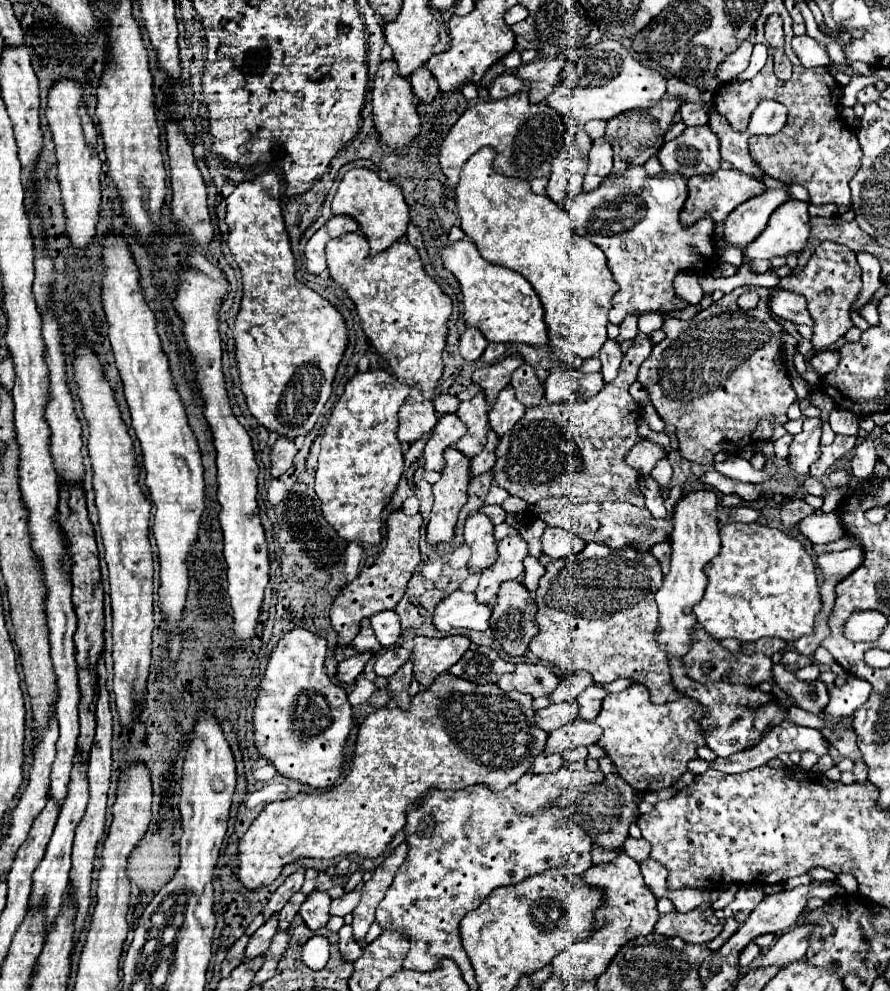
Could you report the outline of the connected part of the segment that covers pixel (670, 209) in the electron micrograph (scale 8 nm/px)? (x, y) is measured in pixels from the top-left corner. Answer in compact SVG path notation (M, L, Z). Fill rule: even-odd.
M627 166L623 174L609 174L599 188L581 192L567 206L575 232L597 244L605 256L619 290L611 300L609 322L621 324L633 310L637 314L659 310L683 310L685 302L673 290L677 272L707 272L715 266L713 238L715 222L709 216L699 218L691 226L683 226L679 214L687 200L687 180L681 174L661 172L649 176L645 166ZM605 206L617 206L619 212L605 212Z

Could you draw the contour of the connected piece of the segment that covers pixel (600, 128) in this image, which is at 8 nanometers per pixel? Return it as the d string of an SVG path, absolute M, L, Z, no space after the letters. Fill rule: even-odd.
M589 120L585 124L585 132L595 140L595 138L601 138L605 134L605 128L607 128L607 120Z

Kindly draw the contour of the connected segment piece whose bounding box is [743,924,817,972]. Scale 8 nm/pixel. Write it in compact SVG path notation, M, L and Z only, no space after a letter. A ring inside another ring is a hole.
M797 924L791 928L791 932L785 932L777 938L775 946L767 948L767 952L763 952L759 958L755 958L749 966L743 968L751 970L751 968L759 968L759 966L787 966L787 962L793 962L797 958L803 958L809 946L809 938L811 932L817 928L817 924Z

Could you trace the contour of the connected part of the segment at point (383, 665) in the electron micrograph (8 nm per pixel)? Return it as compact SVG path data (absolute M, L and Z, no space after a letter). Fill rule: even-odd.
M393 646L393 648L389 648L387 652L383 652L377 658L377 662L375 662L375 674L383 676L383 678L389 678L411 658L413 658L411 650L407 650L403 646Z

